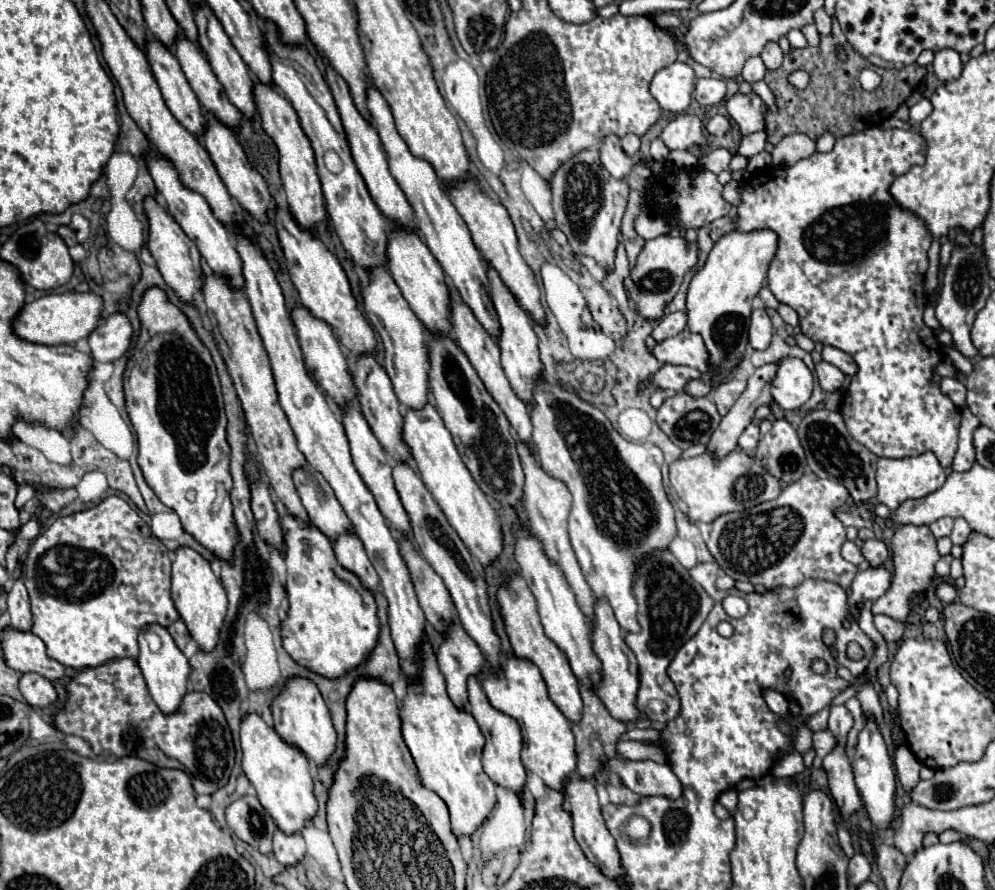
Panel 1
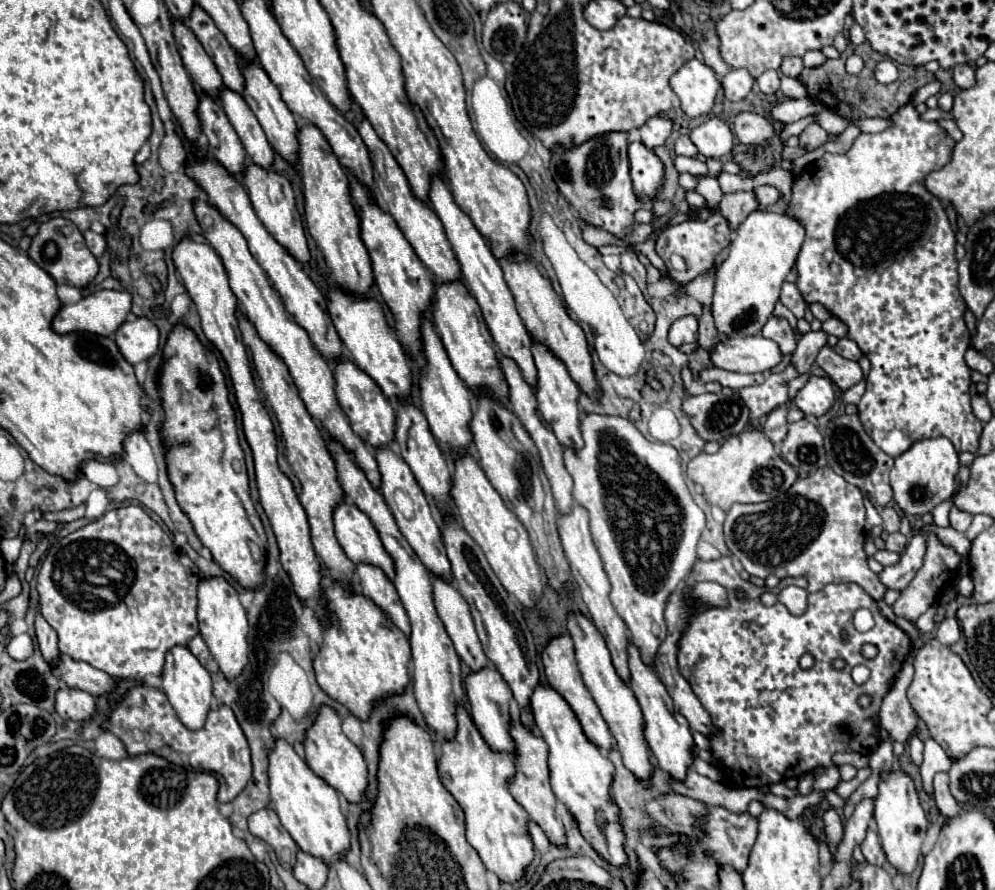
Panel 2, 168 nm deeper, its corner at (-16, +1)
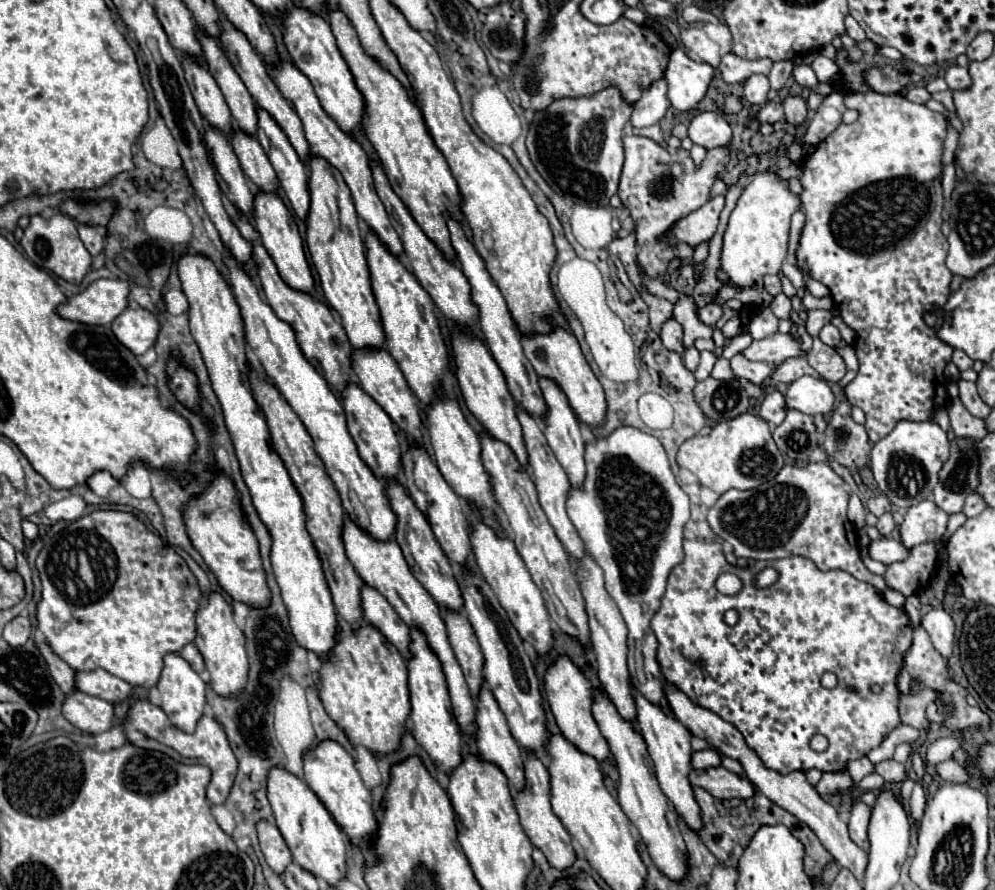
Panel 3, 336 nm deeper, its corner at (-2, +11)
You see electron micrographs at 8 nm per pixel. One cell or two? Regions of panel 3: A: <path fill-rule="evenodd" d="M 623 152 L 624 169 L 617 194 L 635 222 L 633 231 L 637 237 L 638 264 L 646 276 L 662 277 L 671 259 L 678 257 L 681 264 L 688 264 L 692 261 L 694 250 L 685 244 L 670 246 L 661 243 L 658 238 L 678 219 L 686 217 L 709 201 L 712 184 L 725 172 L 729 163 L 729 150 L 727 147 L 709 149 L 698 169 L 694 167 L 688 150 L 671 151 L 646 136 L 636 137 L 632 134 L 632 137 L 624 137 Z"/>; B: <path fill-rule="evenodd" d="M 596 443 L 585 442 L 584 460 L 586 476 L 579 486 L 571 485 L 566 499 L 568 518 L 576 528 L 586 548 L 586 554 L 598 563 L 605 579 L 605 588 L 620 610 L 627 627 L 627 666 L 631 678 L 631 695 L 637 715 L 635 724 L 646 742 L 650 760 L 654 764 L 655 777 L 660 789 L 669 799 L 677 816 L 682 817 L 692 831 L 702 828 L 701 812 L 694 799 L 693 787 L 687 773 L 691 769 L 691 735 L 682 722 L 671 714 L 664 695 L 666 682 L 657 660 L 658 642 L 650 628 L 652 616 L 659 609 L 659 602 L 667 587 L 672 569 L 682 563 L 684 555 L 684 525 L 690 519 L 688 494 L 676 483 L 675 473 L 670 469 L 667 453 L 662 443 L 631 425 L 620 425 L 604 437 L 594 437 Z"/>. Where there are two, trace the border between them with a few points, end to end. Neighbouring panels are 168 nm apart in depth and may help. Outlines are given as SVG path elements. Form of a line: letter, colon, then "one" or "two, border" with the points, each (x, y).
A: one
B: two, border (632, 685), (649, 700), (659, 704), (670, 713)

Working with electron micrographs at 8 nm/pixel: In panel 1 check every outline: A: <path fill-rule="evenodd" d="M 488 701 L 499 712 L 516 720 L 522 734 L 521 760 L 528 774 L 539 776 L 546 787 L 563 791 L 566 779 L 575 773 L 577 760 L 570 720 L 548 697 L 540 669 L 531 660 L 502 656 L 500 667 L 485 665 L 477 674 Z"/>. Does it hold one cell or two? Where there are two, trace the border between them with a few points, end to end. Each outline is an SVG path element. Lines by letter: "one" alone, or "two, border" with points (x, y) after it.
A: one

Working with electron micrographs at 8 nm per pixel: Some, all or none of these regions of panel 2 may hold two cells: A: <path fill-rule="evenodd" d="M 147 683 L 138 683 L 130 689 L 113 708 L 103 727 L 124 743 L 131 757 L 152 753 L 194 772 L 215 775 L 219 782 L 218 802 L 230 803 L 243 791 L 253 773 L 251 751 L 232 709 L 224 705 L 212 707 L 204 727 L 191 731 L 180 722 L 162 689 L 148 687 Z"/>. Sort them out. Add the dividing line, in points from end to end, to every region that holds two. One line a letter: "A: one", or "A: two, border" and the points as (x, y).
A: one

